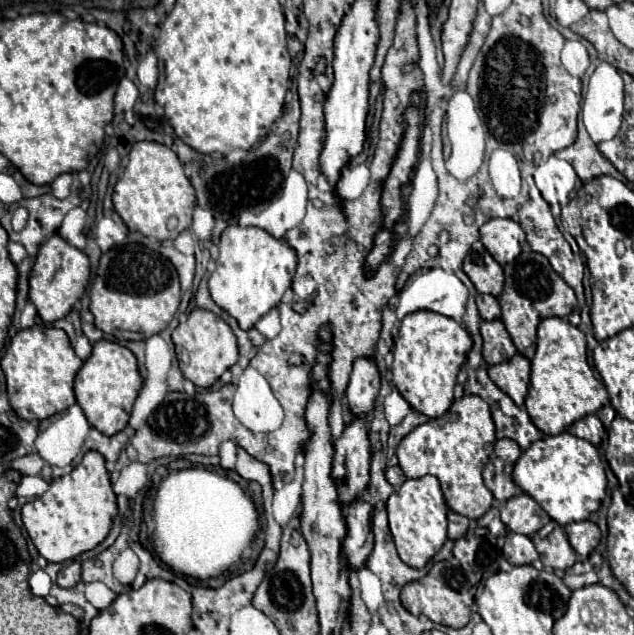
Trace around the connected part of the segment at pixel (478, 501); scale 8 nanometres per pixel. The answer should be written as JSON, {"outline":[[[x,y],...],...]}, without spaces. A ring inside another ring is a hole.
{"outline":[[[465,395],[457,399],[445,415],[415,427],[399,441],[399,467],[407,479],[435,475],[441,483],[449,509],[469,519],[479,519],[493,505],[493,493],[485,487],[481,473],[489,461],[495,441],[495,423],[491,419],[489,405],[477,395]]]}

